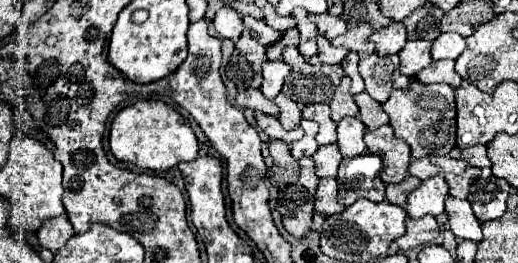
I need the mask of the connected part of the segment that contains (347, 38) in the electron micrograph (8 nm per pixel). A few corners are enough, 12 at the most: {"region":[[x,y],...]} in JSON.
{"region":[[371,25],[349,27],[345,35],[335,37],[335,47],[355,51],[359,59],[375,51]]}

